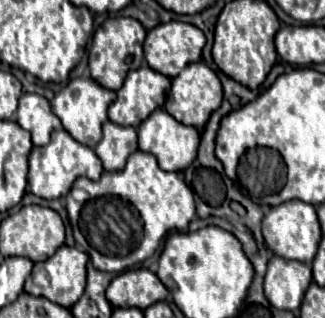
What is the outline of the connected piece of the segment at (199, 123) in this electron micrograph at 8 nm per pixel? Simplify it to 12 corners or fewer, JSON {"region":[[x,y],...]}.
{"region":[[204,62],[172,80],[164,108],[202,130],[222,102],[222,84]]}

